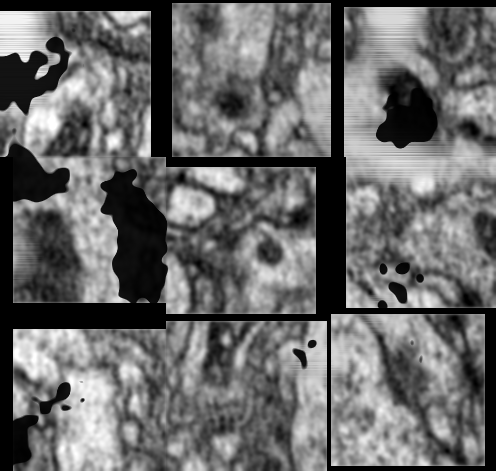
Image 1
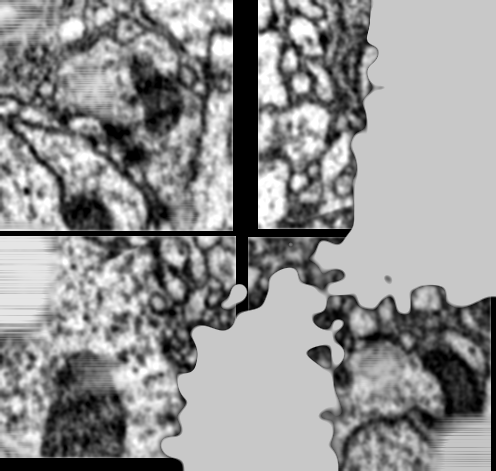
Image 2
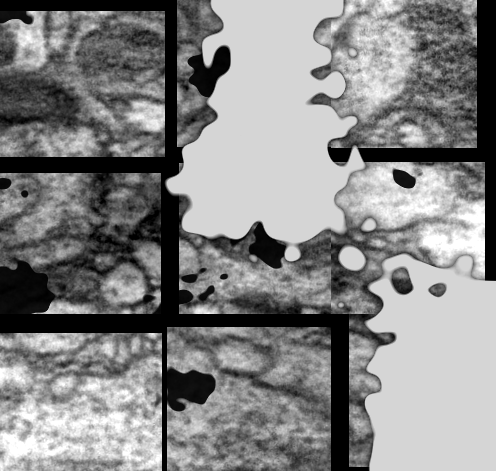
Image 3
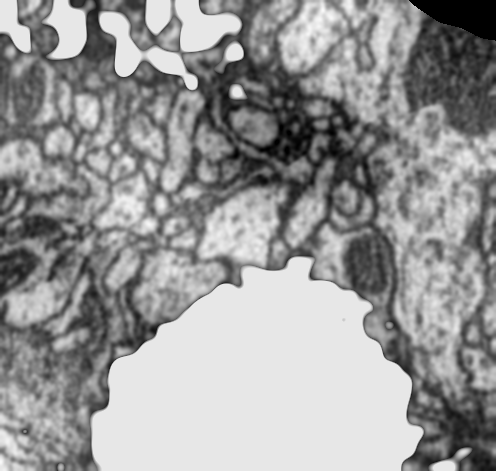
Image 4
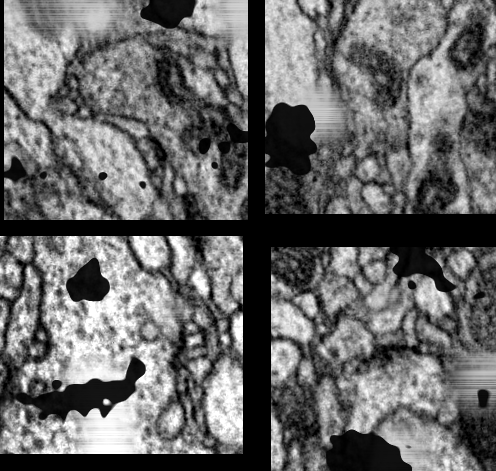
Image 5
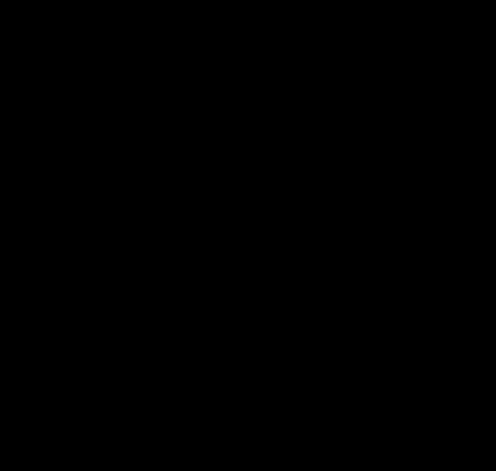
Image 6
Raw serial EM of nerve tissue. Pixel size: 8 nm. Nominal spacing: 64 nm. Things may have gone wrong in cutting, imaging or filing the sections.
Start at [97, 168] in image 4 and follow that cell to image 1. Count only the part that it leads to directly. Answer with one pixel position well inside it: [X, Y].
[185, 438]

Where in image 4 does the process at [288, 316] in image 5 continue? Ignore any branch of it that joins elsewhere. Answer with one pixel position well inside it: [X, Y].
[210, 142]

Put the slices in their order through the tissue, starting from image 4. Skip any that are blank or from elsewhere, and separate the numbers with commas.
4, 2, 1, 3, 5

